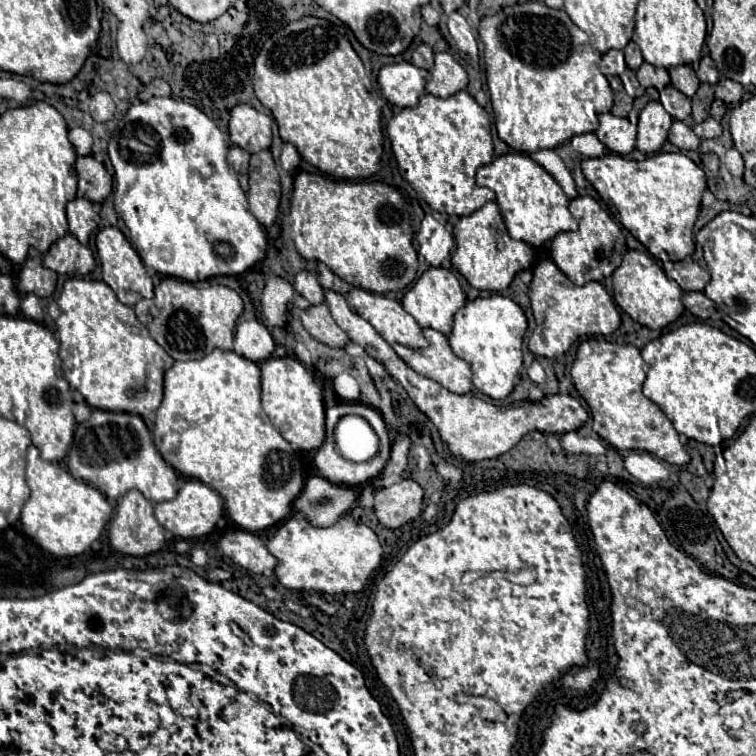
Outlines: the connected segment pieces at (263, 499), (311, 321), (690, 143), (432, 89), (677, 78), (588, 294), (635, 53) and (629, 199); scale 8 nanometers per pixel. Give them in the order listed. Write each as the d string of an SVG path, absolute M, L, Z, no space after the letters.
M213 349L209 355L205 355L199 361L175 361L171 369L165 371L165 395L163 395L163 403L157 409L157 419L155 419L155 429L153 429L153 441L159 449L159 453L163 455L163 459L181 475L197 479L209 487L213 487L225 501L227 513L229 517L245 531L257 533L263 531L267 527L273 527L277 523L281 523L283 519L287 519L293 511L293 499L297 499L297 495L301 493L301 487L305 483L303 479L303 463L299 453L291 447L291 443L287 443L281 433L269 423L269 417L265 415L263 407L261 407L261 371L259 365L253 361L247 361L245 357L237 355L235 351L221 351L221 349Z
M325 303L311 305L301 311L301 323L317 341L329 347L345 347L345 343L349 341L347 333L333 321L331 311Z
M673 121L671 129L669 129L669 141L673 145L677 145L681 151L697 149L701 143L701 139L693 133L693 129L689 125L685 125L683 121Z
M435 53L435 65L431 69L431 81L427 83L427 93L435 97L451 97L467 87L465 69L449 55Z
M679 65L679 67L671 67L669 69L671 75L671 83L673 87L677 87L681 93L685 93L687 97L693 97L697 87L699 87L699 79L695 75L695 71L687 65Z
M551 259L535 265L529 299L537 323L533 335L529 337L529 351L537 357L557 359L565 355L565 351L575 341L583 341L589 337L607 337L621 323L621 315L613 303L613 297L601 283L589 281L583 287L577 287L559 271L559 267Z
M629 41L627 47L623 49L623 53L625 53L625 63L627 63L633 71L637 71L639 65L643 63L643 55L641 55L641 49L637 47L637 43L635 43L635 41Z
M657 153L643 161L621 155L603 155L581 163L585 179L595 187L609 213L659 261L681 261L695 249L693 225L699 215L707 179L683 153Z

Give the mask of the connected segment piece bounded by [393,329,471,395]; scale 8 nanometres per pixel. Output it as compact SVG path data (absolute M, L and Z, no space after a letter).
M423 329L423 335L429 343L425 349L411 349L405 345L393 345L393 351L407 361L407 365L417 371L419 375L425 375L451 393L463 395L471 391L471 369L469 365L459 359L451 347L449 341L443 333L435 329Z

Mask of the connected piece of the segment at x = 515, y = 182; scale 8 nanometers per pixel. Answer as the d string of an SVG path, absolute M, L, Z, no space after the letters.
M507 153L507 155L501 155L497 157L493 163L489 165L483 165L479 171L477 171L477 185L483 185L483 187L489 187L495 191L497 195L497 205L499 205L499 211L503 215L503 221L505 221L505 227L509 231L509 235L517 241L523 241L523 243L529 243L533 247L539 247L547 241L551 241L557 233L561 231L577 231L577 221L571 217L567 205L569 205L569 199L567 195L563 193L563 189L557 185L557 181L539 165L535 163L529 155L521 155L521 153Z

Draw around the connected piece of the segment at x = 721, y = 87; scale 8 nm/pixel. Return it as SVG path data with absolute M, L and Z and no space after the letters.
M719 79L719 83L715 85L715 97L719 97L727 105L737 105L743 97L743 87L731 79Z

